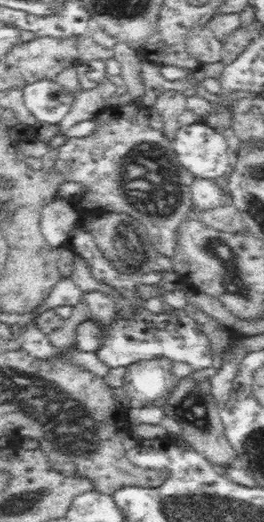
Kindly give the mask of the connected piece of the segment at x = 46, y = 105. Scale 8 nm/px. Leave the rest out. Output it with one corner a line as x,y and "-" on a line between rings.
40,79
23,87
26,107
38,121
58,124
70,111
75,94
66,91
60,84
48,79

